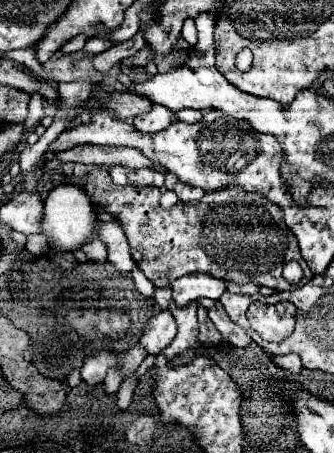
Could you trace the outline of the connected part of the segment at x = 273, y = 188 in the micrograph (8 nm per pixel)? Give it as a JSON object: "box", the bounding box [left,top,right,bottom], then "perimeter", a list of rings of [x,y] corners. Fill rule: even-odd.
{"box":[40,111,294,209],"perimeter":[[[220,111],[216,115],[204,115],[202,121],[186,125],[182,121],[174,121],[166,129],[158,133],[142,133],[134,129],[134,125],[124,123],[110,113],[96,113],[88,125],[76,125],[72,129],[64,129],[56,141],[50,143],[48,151],[40,165],[46,165],[56,157],[56,153],[72,149],[76,145],[94,143],[94,145],[122,145],[140,149],[150,161],[166,167],[174,173],[182,183],[192,187],[200,187],[204,191],[216,191],[230,185],[238,185],[248,193],[260,193],[268,201],[280,205],[282,209],[294,207],[294,201],[280,177],[280,159],[282,151],[278,141],[272,135],[256,133],[246,121],[228,117]]]}

